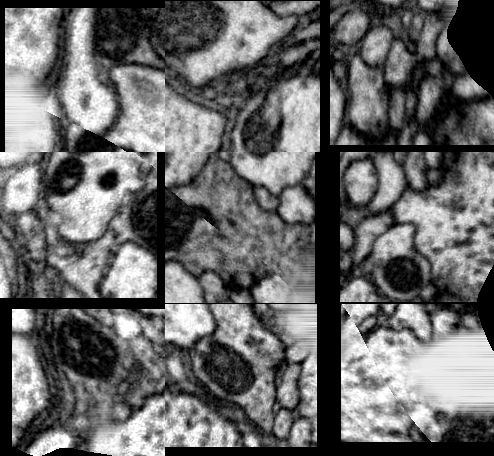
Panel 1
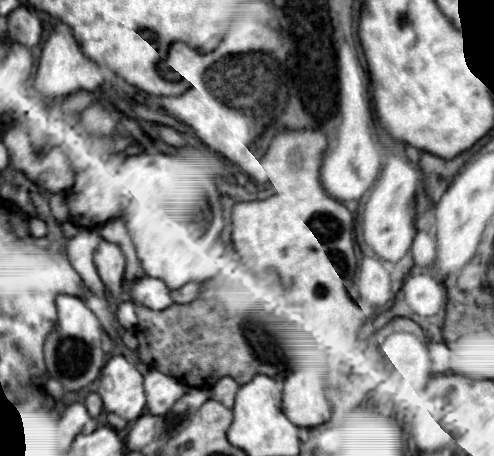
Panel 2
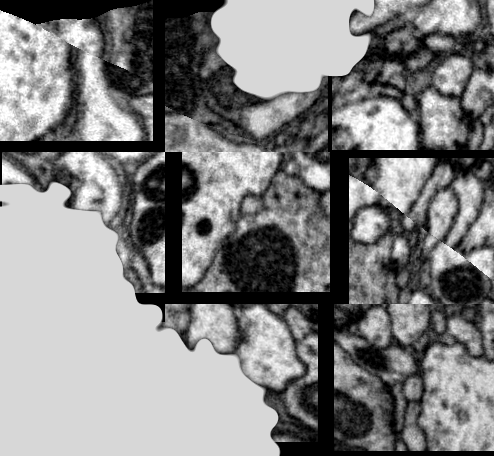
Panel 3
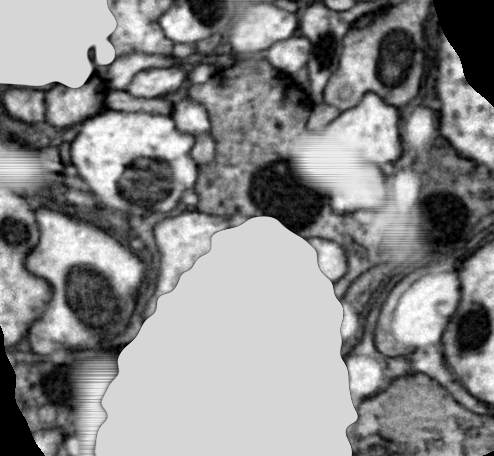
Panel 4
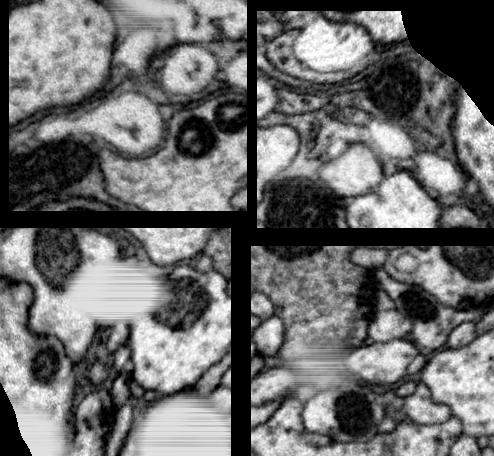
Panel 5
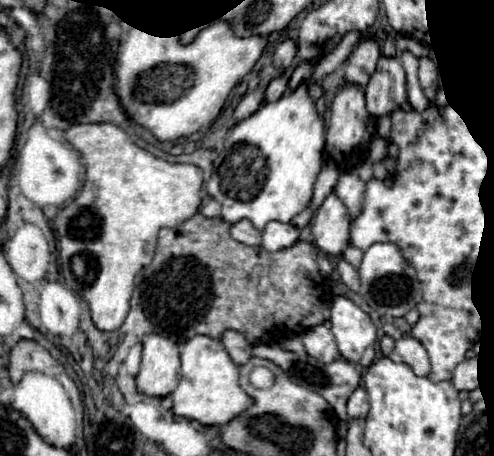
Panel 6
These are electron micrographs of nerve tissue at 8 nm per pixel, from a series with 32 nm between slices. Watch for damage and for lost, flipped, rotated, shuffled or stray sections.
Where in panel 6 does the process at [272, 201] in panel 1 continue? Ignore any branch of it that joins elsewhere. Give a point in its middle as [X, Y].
[243, 232]

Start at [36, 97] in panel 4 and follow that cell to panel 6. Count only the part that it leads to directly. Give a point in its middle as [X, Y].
[364, 59]

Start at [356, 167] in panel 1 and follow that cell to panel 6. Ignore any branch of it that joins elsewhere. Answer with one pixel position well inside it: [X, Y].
[330, 224]

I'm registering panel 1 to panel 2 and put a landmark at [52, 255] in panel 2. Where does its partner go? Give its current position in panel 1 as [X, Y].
[418, 186]

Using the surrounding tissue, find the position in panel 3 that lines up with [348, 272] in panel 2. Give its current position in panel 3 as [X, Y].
[138, 238]

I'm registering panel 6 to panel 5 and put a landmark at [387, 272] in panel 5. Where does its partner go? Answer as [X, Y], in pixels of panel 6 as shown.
[262, 358]

